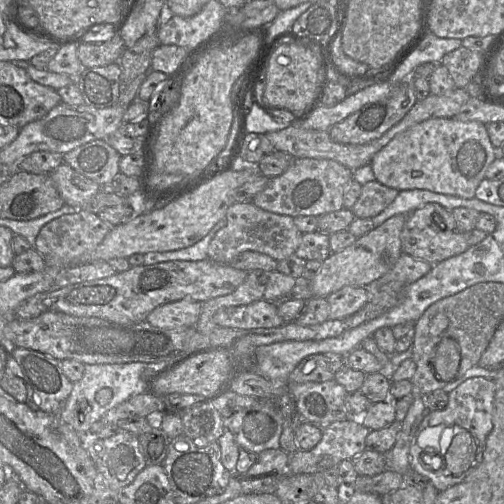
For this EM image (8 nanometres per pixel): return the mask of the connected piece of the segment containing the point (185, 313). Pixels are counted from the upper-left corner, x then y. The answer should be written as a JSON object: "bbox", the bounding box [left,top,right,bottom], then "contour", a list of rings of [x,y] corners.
{"bbox":[146,300,201,329],"contour":[[[178,300],[156,307],[146,321],[162,329],[186,329],[194,326],[200,316],[201,303],[194,300]]]}

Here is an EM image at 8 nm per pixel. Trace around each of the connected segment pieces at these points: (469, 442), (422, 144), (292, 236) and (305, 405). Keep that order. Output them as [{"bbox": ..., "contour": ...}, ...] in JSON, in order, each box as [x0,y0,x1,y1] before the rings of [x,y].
[{"bbox":[443,426,479,475],"contour":[[[448,426],[447,428],[453,428],[454,435],[443,454],[443,470],[451,475],[459,475],[469,468],[475,468],[479,464],[474,462],[477,452],[476,439],[461,427]]]},{"bbox":[369,117,498,199],"contour":[[[454,117],[430,118],[397,134],[369,165],[376,181],[398,191],[423,189],[471,199],[498,155],[484,123]]]},{"bbox":[207,202,303,264],"contour":[[[252,202],[231,205],[226,211],[225,220],[226,225],[215,234],[207,251],[208,259],[221,264],[228,264],[245,251],[259,252],[282,261],[295,253],[303,235],[291,216],[263,210]]]},{"bbox":[287,379,352,429],"contour":[[[334,379],[320,383],[288,384],[287,391],[302,420],[322,429],[352,417],[345,405],[348,392]]]}]

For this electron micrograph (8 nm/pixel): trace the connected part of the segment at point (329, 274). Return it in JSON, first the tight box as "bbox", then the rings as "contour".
{"bbox":[311,214,408,298],"contour":[[[397,214],[365,235],[358,237],[353,244],[342,251],[331,253],[311,281],[313,297],[327,298],[345,286],[367,287],[374,291],[379,279],[389,272],[402,254],[401,232],[408,215]]]}

